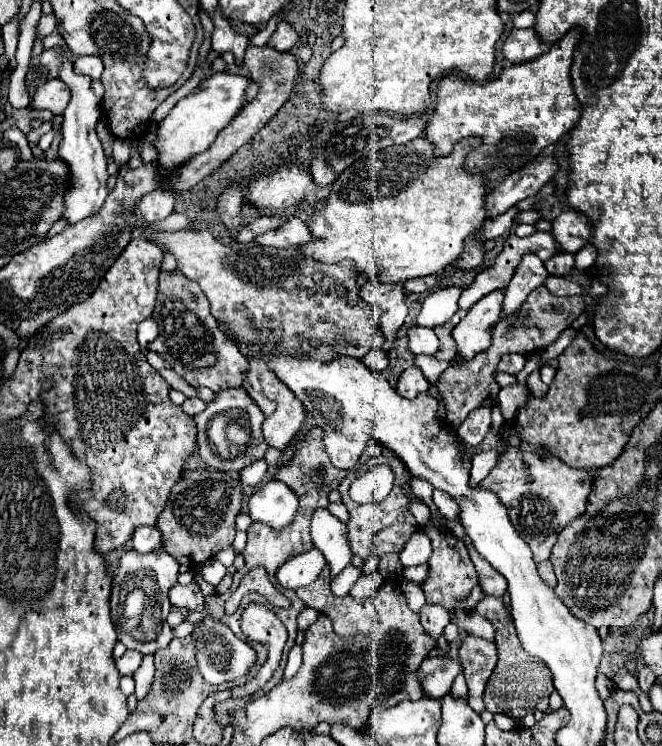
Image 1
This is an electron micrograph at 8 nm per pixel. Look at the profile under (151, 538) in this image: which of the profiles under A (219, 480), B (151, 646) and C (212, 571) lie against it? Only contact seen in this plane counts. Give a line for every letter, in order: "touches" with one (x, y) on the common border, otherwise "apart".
A: touches (160, 535)
B: touches (146, 552)
C: apart

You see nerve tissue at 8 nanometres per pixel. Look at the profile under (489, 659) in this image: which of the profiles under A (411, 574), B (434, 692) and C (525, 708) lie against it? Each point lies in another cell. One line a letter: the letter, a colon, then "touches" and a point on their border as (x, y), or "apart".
A: apart
B: touches (461, 665)
C: touches (490, 675)

